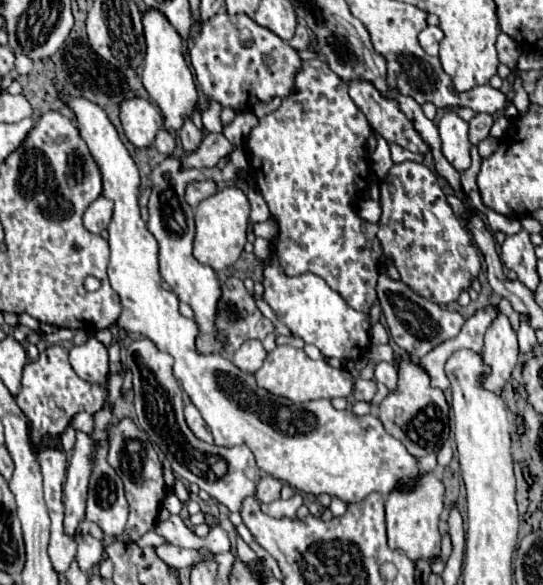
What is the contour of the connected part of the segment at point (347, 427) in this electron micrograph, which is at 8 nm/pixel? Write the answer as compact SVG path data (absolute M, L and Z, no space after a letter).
M62 95L62 101L72 107L78 119L78 129L82 139L86 139L90 153L94 155L94 161L100 165L102 171L102 195L114 201L114 215L108 227L108 244L110 258L107 268L108 281L112 289L118 293L122 303L122 313L118 317L118 325L134 335L144 335L156 343L160 351L166 351L174 357L174 377L180 381L184 391L188 393L190 401L196 405L196 409L202 413L206 425L210 427L214 435L214 443L220 447L236 447L236 445L248 445L248 449L256 457L256 465L288 483L290 487L310 493L310 495L330 495L338 497L344 503L356 503L362 501L368 493L378 491L382 495L388 495L396 485L412 485L414 479L420 475L420 467L416 465L416 459L406 451L406 447L394 439L390 433L384 431L382 423L374 415L356 417L350 411L336 411L328 399L308 401L302 405L294 405L290 401L274 399L266 389L260 389L254 383L254 377L248 373L238 371L230 359L226 359L220 353L200 353L196 347L196 339L200 335L198 325L194 319L186 319L178 313L178 297L162 287L162 277L158 273L158 241L154 235L146 229L146 223L140 219L138 209L138 187L140 187L140 175L138 169L118 139L118 133L114 125L108 121L106 113L92 101L82 97L70 97Z

